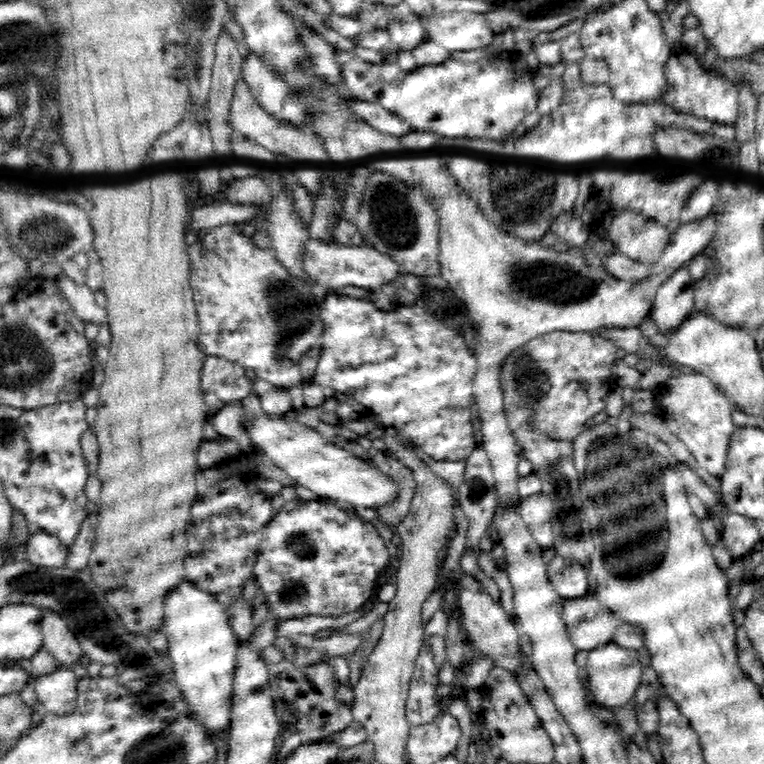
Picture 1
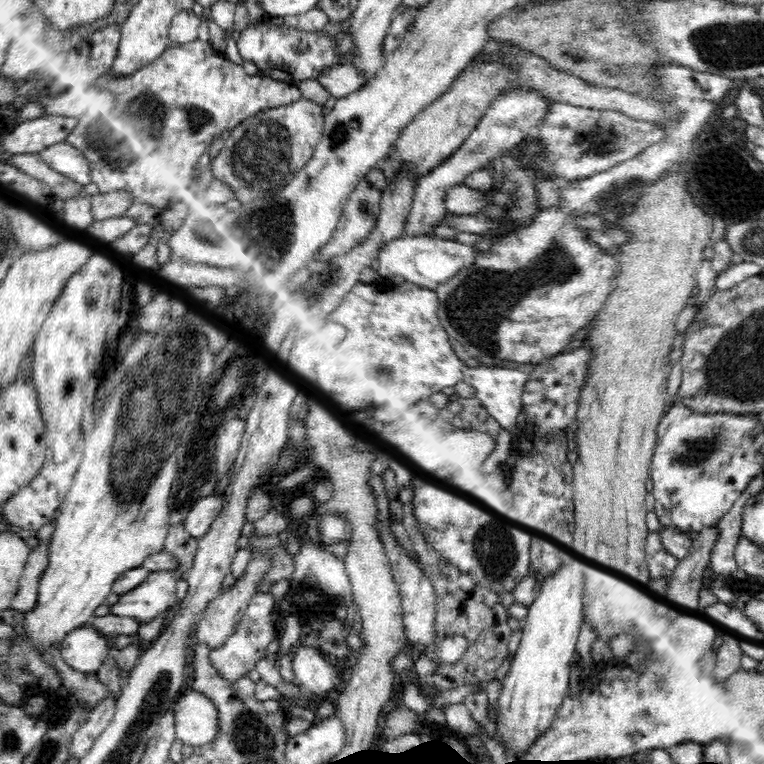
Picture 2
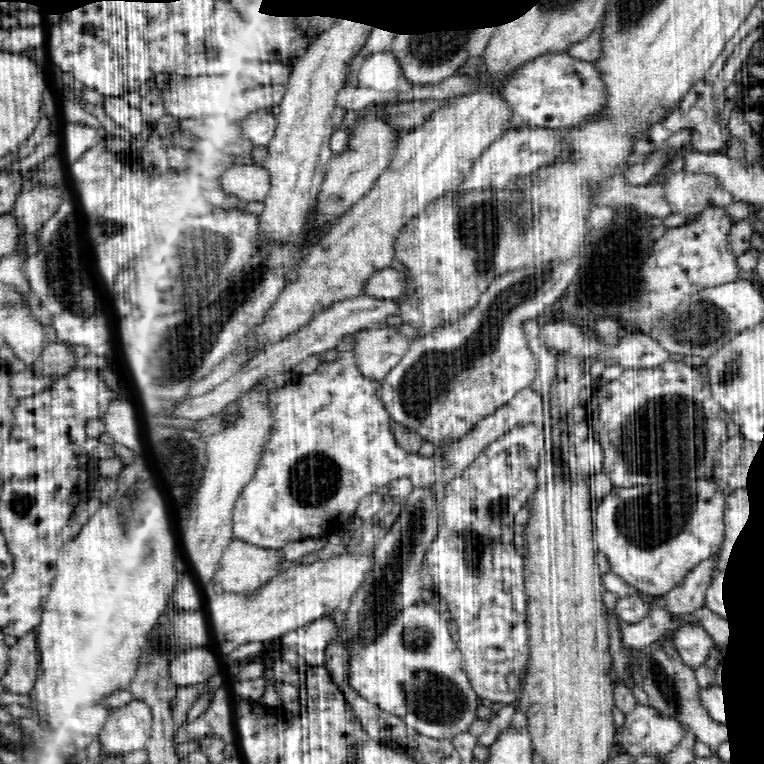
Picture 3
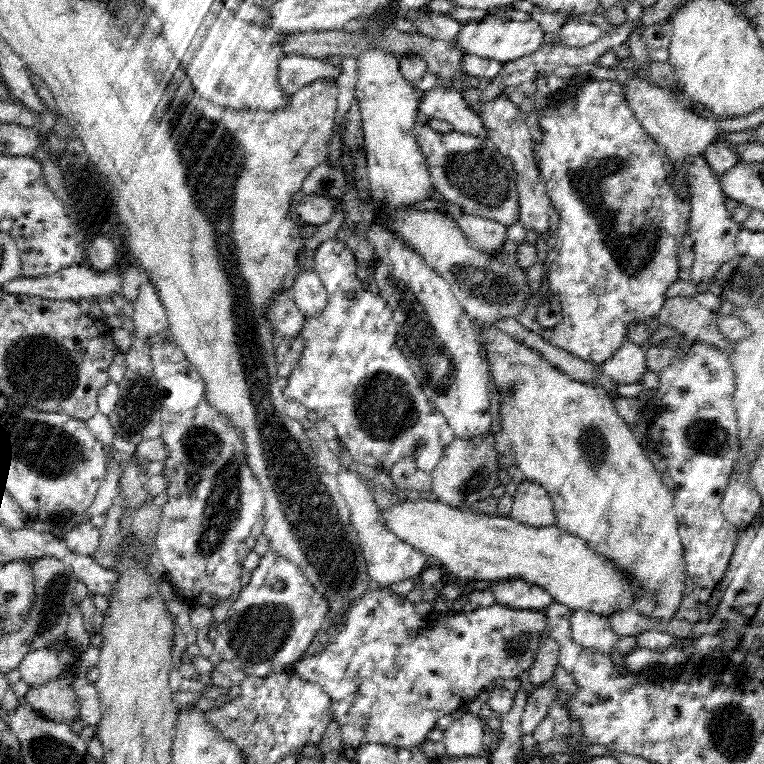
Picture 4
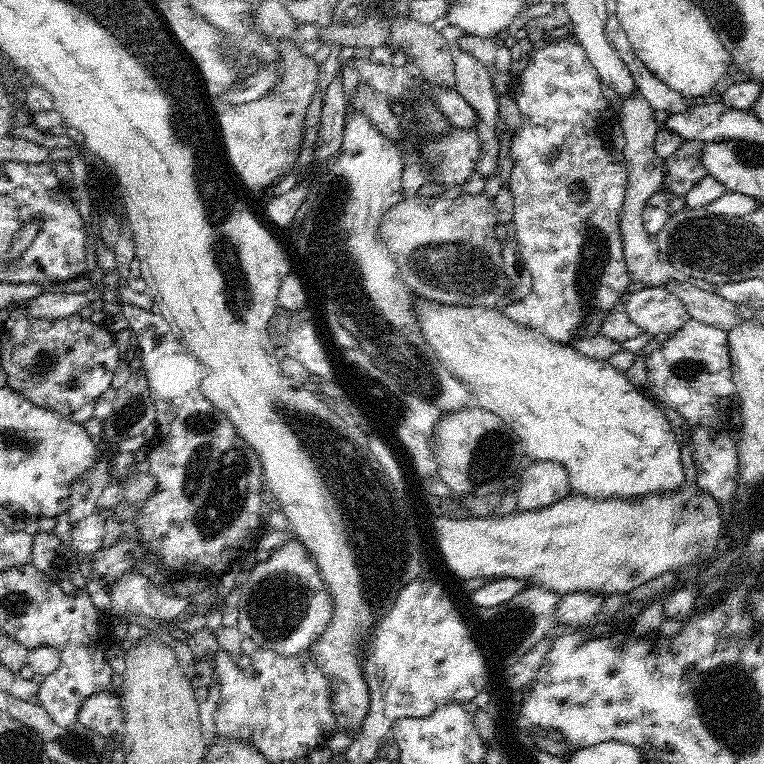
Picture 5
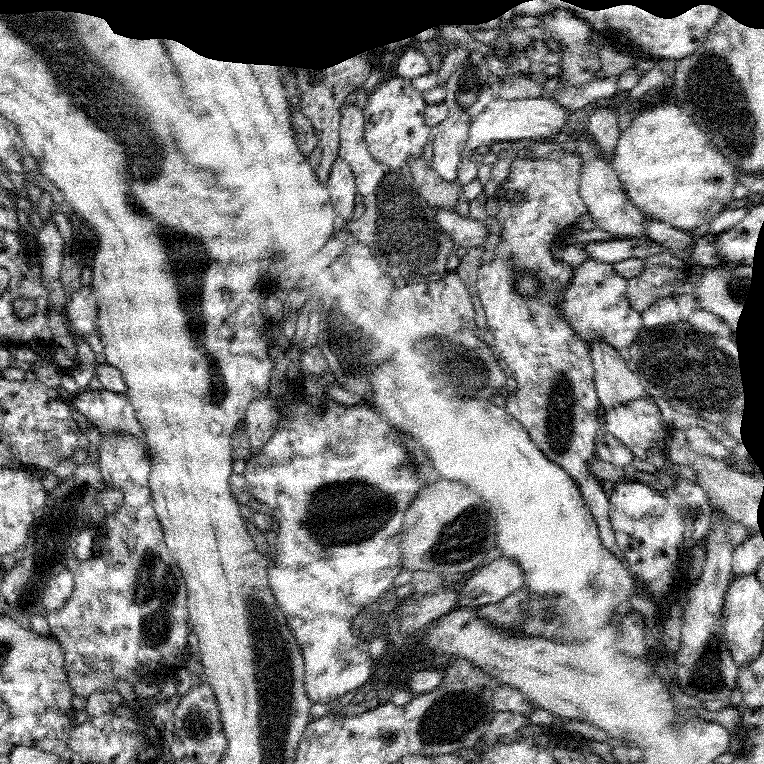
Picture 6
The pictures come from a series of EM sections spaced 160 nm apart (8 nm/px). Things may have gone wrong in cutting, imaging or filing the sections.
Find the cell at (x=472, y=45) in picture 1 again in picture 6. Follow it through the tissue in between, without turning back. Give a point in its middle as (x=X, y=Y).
(x=534, y=119)

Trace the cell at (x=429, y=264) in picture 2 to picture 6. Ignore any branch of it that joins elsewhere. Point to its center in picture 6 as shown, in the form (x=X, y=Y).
(x=261, y=419)

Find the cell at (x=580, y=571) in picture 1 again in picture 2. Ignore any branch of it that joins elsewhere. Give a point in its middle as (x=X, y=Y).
(x=199, y=520)

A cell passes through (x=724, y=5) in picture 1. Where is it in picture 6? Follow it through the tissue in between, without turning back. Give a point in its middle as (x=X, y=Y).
(x=675, y=174)

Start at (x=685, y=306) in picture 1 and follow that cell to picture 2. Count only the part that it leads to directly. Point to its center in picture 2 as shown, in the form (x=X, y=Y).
(x=77, y=217)

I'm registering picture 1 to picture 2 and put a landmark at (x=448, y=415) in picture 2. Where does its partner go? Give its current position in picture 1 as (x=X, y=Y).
(x=329, y=430)

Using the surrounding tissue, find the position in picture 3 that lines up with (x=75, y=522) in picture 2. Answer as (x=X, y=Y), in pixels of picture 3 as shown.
(x=53, y=625)

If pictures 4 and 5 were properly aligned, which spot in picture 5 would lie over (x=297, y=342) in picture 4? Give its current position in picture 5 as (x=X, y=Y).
(x=284, y=316)

